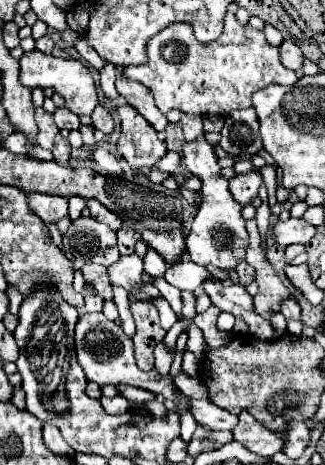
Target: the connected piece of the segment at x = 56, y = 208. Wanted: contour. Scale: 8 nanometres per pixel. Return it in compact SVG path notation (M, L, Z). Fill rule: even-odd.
M30 194L28 206L46 224L58 222L62 216L68 214L68 200L50 194Z

